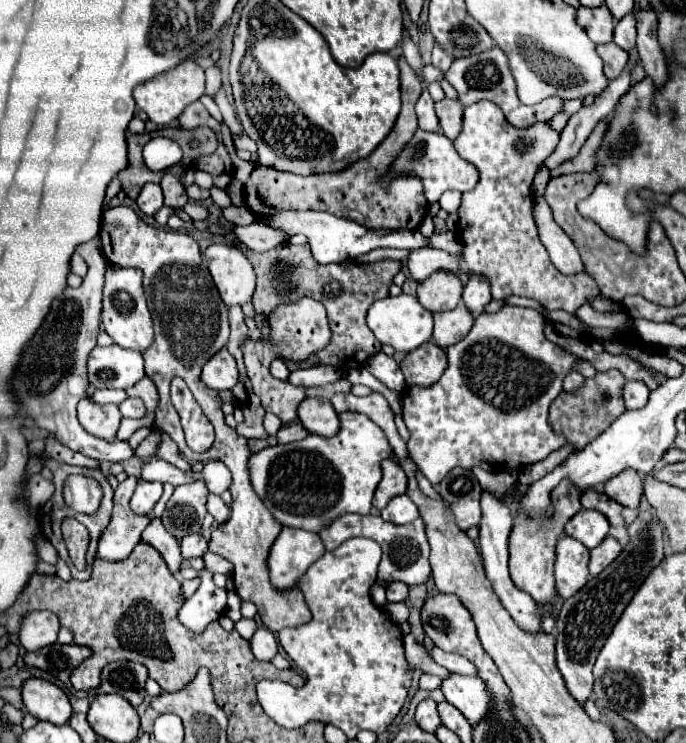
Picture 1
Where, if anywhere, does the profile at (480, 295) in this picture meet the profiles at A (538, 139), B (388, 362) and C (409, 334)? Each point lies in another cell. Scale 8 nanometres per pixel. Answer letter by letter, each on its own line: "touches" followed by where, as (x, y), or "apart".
A: touches (487, 279)
B: apart
C: apart

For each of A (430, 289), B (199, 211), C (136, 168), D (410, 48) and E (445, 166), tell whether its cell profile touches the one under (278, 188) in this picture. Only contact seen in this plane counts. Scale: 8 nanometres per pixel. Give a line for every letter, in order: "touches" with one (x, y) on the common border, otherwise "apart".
A: apart
B: apart
C: apart
D: touches (409, 64)
E: touches (405, 172)

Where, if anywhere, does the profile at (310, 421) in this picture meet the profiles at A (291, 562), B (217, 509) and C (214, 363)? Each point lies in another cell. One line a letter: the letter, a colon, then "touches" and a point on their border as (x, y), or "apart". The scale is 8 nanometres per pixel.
A: apart
B: apart
C: apart

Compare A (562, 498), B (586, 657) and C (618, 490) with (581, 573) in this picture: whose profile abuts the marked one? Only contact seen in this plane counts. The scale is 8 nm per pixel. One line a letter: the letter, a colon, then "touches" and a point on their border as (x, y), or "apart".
A: touches (555, 562)
B: touches (578, 589)
C: apart

